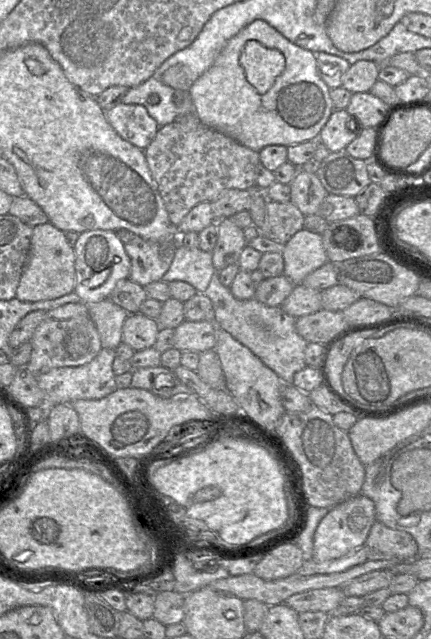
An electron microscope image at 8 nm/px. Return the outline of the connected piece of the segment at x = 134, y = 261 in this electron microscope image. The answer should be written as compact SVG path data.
M128 230L114 232L130 258L128 278L141 286L161 280L173 261L177 241L147 240Z

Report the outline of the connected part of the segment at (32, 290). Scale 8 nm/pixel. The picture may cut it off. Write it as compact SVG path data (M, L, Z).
M50 222L33 227L26 261L16 298L22 302L37 302L62 297L75 289L75 252L63 231Z

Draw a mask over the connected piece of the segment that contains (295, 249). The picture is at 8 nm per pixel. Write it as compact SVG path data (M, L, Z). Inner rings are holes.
M307 229L298 231L285 245L282 252L284 275L300 285L310 273L328 262L322 235Z

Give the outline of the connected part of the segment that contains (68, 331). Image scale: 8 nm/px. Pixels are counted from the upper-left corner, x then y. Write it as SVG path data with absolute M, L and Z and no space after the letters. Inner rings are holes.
M84 302L67 303L46 312L30 339L32 354L28 364L34 375L57 367L76 367L91 362L102 350L97 328Z

